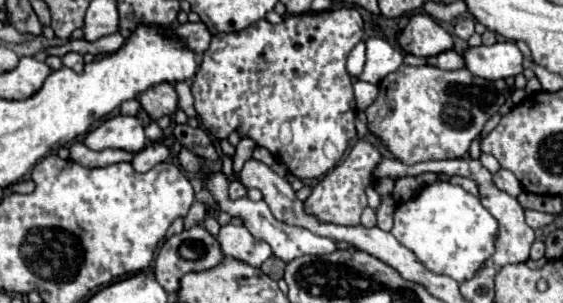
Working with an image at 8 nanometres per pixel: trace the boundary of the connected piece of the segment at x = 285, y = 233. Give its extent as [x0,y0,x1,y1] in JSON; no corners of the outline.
[207,172,337,262]

